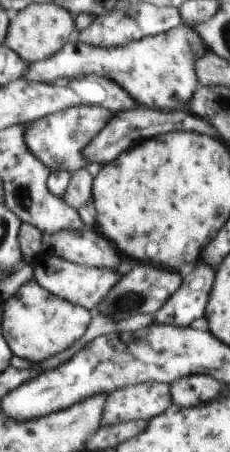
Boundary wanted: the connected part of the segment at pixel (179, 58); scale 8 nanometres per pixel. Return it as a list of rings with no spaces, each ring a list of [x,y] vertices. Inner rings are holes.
[[[181,24],[171,31],[111,48],[82,43],[78,32],[75,29],[70,39],[53,56],[28,63],[23,79],[52,83],[57,79],[81,75],[102,76],[116,82],[143,107],[162,111],[188,110],[193,93],[201,85],[196,75],[196,61],[209,50],[193,27]]]

